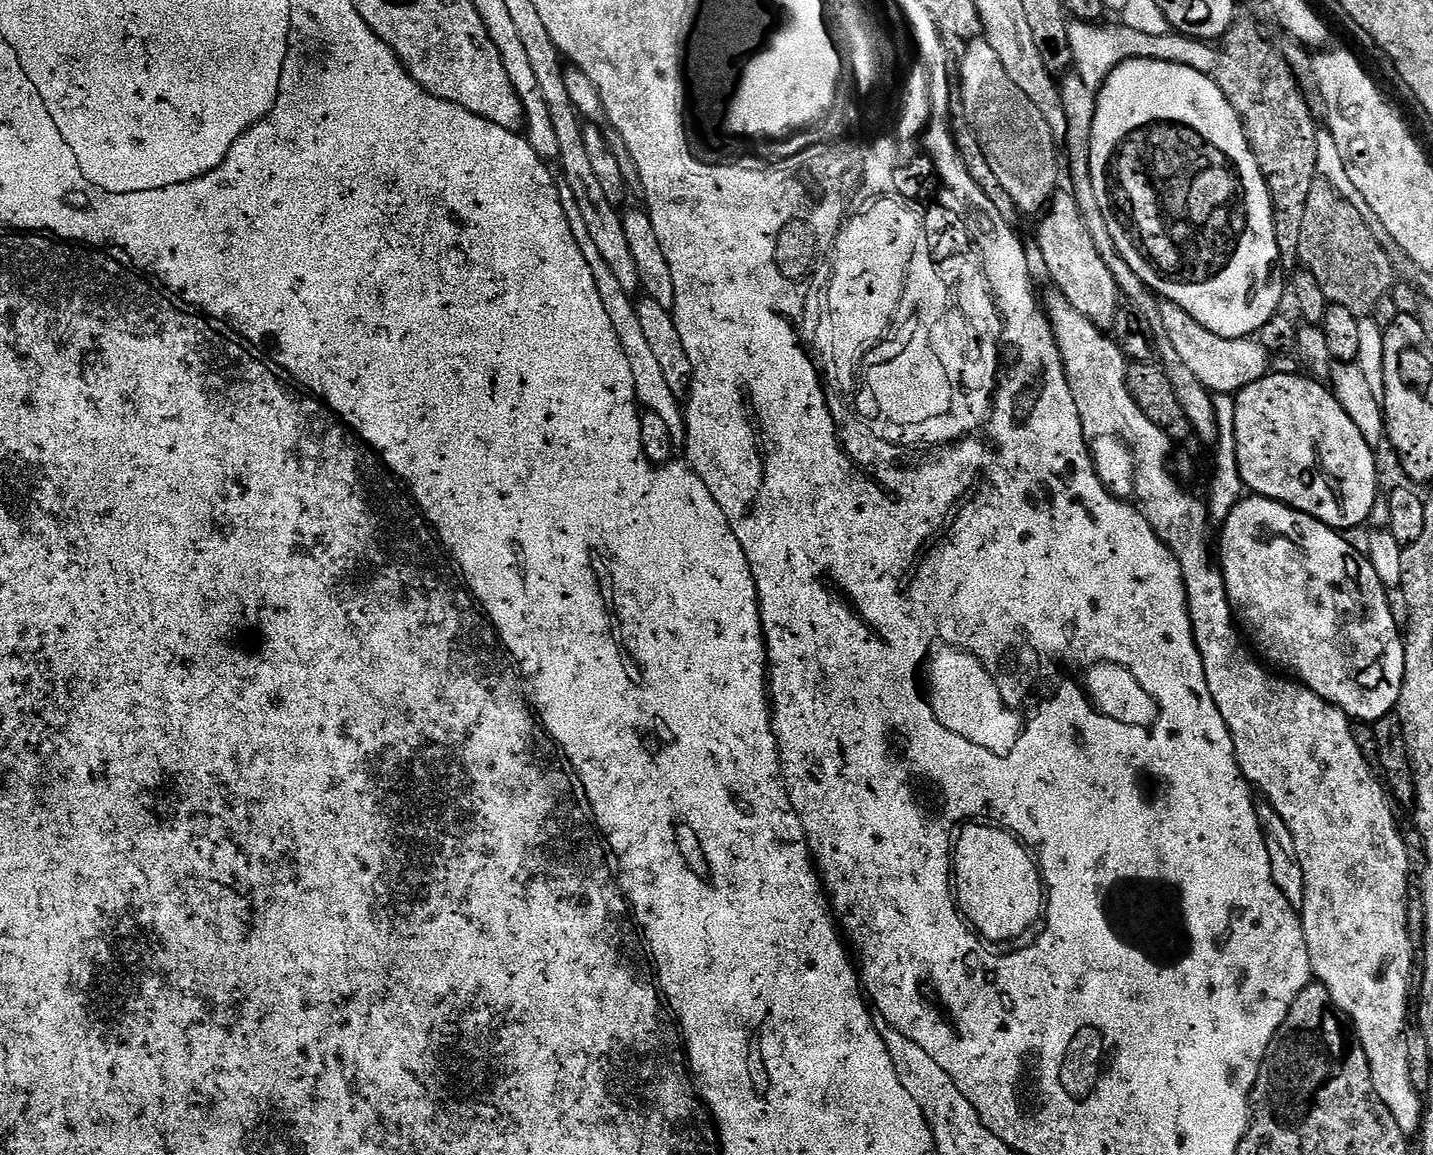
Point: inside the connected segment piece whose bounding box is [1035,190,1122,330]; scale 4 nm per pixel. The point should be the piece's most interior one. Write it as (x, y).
(1072, 261)

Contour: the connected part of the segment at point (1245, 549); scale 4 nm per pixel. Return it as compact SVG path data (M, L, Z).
M1255 494L1241 499L1240 503L1234 506L1234 510L1230 510L1230 514L1222 522L1221 528L1224 529L1220 532L1220 544L1218 540L1218 567L1224 574L1224 589L1228 595L1228 602L1232 605L1233 613L1242 621L1243 631L1247 635L1249 632L1253 642L1260 647L1259 655L1269 665L1277 664L1278 667L1285 668L1285 670L1280 669L1285 673L1295 674L1299 683L1305 684L1311 692L1318 694L1325 702L1340 709L1353 721L1379 722L1385 719L1395 709L1402 690L1402 678L1406 670L1404 638L1402 628L1395 624L1393 615L1390 614L1387 601L1388 589L1378 578L1378 574L1374 574L1374 566L1368 557L1358 554L1358 550L1354 550L1354 546L1350 546L1350 542L1346 542L1344 535L1337 529L1318 522L1313 516L1307 516L1305 512L1288 508L1286 505L1278 503L1277 500L1268 500L1265 496Z

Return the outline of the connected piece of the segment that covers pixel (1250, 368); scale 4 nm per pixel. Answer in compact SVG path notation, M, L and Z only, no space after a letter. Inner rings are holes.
M1161 303L1161 316L1170 342L1174 342L1174 350L1178 350L1178 358L1190 366L1194 378L1202 382L1213 394L1235 394L1269 375L1268 360L1270 353L1263 348L1256 338L1222 338L1206 326L1194 322L1186 310L1177 304Z

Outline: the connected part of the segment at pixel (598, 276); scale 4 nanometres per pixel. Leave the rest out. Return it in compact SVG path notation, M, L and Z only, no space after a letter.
M591 235L588 236L590 242L578 242L580 248L592 248L592 261L588 264L594 274L594 282L598 286L598 294L602 294L602 306L606 306L606 314L610 314L610 322L614 325L614 330L618 334L618 342L622 342L622 350L626 350L626 358L630 358L630 370L634 373L634 386L636 387L636 399L642 399L642 390L646 388L646 401L648 400L676 400L674 408L682 408L681 401L670 390L666 383L666 377L662 374L662 366L657 362L652 347L646 342L645 334L641 323L638 322L638 314L633 297L621 287L617 276L610 270L609 263L602 258L601 251L598 250L597 243L593 241Z

